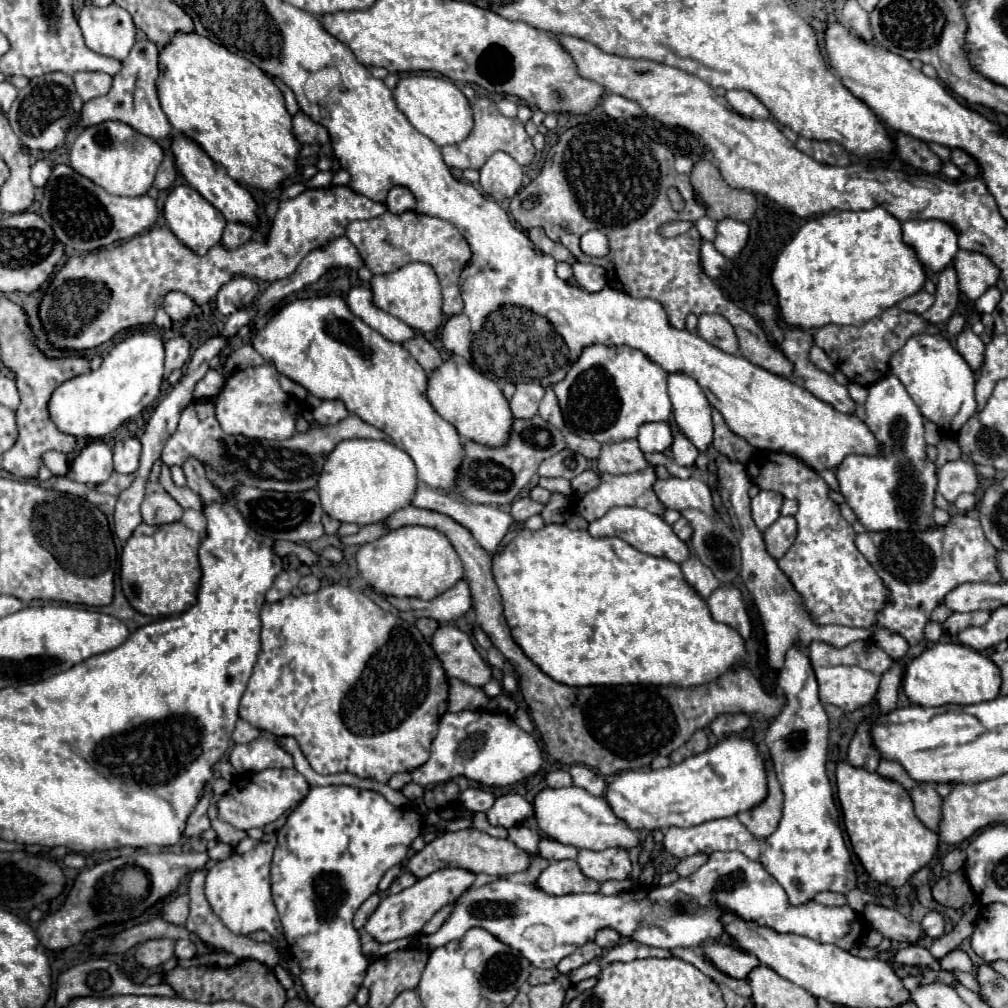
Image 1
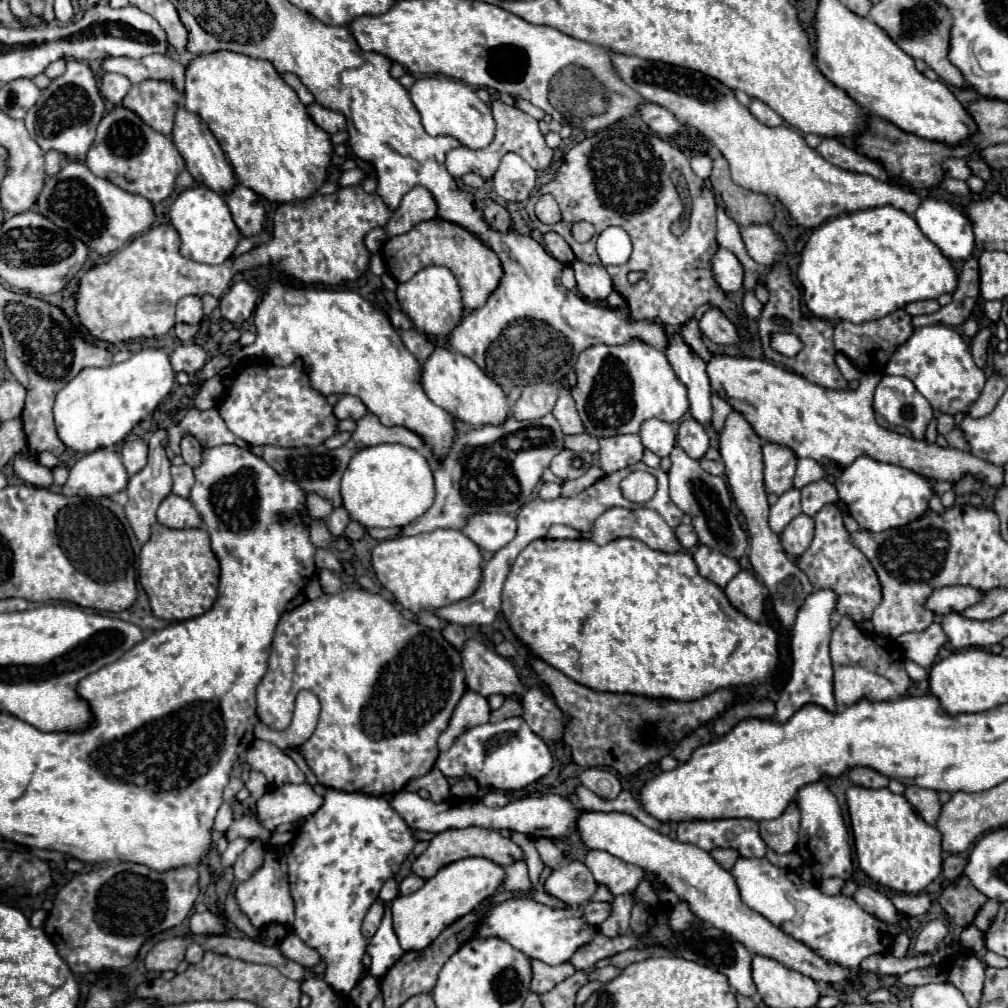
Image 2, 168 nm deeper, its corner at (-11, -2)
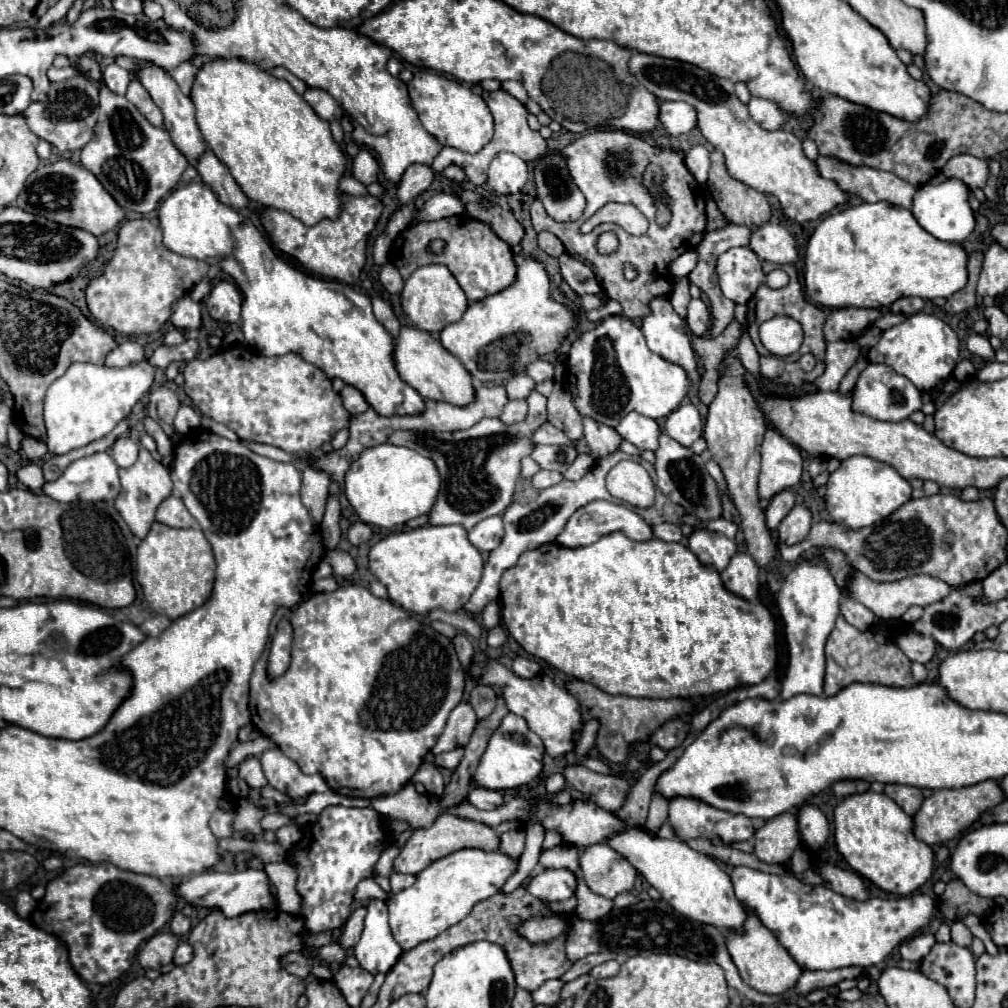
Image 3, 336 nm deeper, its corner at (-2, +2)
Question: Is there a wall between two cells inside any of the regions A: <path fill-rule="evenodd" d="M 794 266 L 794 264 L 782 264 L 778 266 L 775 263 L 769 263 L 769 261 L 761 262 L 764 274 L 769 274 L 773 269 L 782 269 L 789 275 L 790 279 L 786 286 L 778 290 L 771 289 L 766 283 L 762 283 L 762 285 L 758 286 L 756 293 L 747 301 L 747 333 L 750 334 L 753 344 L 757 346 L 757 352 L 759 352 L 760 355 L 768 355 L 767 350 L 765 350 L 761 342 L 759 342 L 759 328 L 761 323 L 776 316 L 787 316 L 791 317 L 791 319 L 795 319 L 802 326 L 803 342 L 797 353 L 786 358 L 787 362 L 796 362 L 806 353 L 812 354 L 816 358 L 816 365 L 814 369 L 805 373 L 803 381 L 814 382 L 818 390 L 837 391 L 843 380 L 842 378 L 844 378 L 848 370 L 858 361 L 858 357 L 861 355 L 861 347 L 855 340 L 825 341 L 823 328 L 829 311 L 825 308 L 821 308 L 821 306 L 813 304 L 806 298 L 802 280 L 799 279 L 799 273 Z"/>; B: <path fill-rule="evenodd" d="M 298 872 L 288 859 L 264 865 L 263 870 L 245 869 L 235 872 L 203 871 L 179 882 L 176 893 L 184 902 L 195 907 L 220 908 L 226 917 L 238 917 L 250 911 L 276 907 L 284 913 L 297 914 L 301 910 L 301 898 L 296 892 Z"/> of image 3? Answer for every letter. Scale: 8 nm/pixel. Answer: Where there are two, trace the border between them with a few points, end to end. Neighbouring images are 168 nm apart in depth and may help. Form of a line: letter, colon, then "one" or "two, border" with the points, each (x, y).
A: two, border (827, 342), (823, 358), (824, 369), (814, 382)
B: two, border (263, 869), (269, 880), (272, 893), (275, 896), (276, 906)

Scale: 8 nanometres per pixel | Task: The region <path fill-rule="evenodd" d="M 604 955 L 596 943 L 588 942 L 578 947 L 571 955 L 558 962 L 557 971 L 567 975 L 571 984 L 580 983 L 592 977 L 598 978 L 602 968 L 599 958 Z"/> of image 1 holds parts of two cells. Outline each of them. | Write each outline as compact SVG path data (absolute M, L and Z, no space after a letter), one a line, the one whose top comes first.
M588 942L585 946L578 947L571 955L567 955L558 962L557 971L567 975L570 971L583 967L586 963L599 960L604 955L602 948L596 943Z
M595 960L591 963L586 963L583 967L578 967L578 969L570 971L570 973L567 973L567 976L573 985L580 983L580 981L591 979L592 977L598 978L601 968L602 966L599 964L599 960Z

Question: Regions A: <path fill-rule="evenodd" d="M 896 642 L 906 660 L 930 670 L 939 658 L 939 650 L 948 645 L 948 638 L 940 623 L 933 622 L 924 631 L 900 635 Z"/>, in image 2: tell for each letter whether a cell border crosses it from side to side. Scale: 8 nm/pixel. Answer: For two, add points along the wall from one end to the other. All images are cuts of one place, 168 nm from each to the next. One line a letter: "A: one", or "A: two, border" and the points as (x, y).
A: one

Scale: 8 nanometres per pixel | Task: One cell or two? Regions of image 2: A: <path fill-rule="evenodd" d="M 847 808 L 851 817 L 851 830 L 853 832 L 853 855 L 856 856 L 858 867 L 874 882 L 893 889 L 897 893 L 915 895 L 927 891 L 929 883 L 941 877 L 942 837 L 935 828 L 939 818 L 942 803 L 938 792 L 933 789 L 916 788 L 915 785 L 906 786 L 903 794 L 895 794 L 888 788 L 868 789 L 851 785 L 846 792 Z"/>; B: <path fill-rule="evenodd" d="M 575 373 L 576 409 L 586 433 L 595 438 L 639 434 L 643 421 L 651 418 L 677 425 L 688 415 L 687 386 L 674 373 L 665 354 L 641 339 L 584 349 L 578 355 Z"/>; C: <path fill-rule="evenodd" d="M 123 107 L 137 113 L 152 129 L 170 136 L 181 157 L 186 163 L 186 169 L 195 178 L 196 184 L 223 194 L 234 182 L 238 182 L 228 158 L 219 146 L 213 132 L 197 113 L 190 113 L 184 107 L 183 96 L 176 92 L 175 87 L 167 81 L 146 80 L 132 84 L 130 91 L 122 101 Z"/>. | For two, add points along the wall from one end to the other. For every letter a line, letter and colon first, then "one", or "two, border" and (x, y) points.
A: two, border (903, 794), (914, 810), (933, 826)
B: one
C: two, border (182, 100), (175, 107), (171, 136)

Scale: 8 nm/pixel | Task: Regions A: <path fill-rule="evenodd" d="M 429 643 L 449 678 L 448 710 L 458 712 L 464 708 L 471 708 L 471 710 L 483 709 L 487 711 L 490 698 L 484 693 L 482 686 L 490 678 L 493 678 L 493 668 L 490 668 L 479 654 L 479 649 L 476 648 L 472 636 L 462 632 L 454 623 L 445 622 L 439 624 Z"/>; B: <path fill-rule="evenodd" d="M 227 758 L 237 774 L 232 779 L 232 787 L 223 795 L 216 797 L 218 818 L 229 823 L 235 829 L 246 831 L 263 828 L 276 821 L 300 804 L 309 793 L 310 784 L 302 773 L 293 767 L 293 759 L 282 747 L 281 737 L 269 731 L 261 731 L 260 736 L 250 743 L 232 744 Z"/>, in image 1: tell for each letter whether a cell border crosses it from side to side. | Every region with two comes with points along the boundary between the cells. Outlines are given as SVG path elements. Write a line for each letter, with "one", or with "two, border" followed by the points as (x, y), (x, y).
A: two, border (449, 678), (451, 676), (462, 678), (469, 684), (474, 684), (481, 688)
B: two, border (292, 767), (268, 767), (237, 774)

